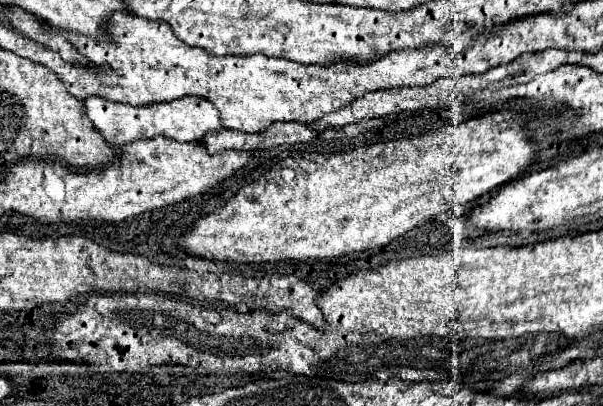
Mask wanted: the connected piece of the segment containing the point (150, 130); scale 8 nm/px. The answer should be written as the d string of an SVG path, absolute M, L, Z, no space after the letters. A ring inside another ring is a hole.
M87 97L85 109L95 129L111 145L119 145L119 147L133 143L137 139L151 139L157 135L171 137L175 141L197 141L197 139L203 139L207 133L223 129L217 107L211 101L199 99L199 97L181 97L171 103L155 103L155 105L143 105L143 107L111 103L103 97Z

